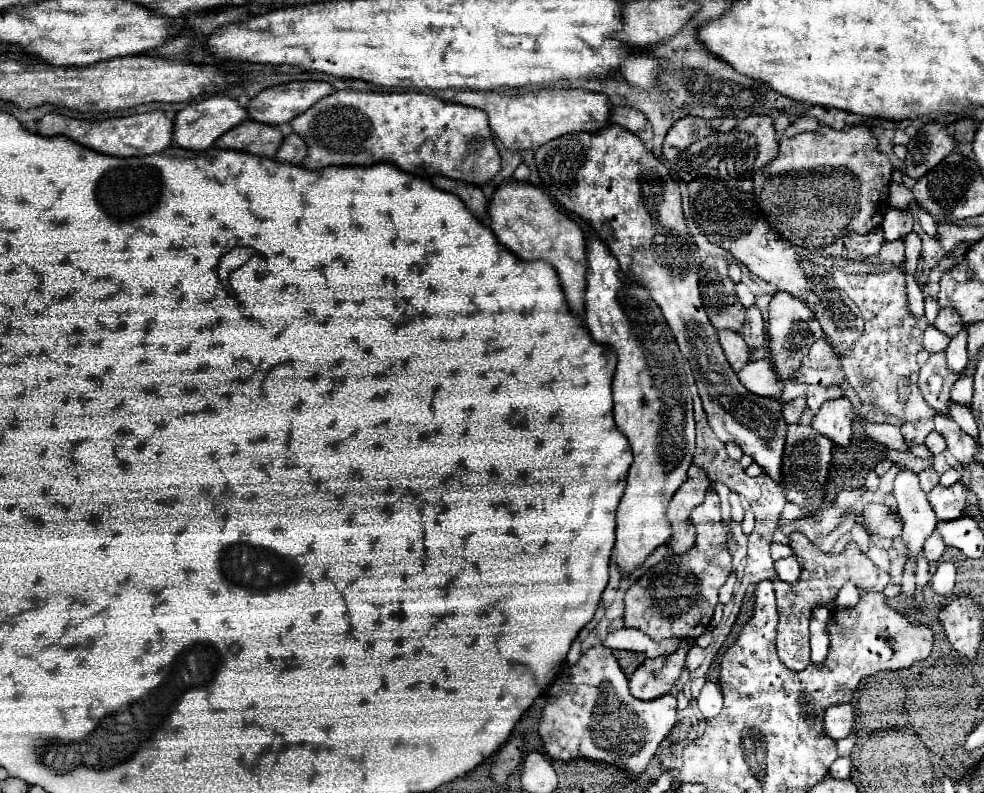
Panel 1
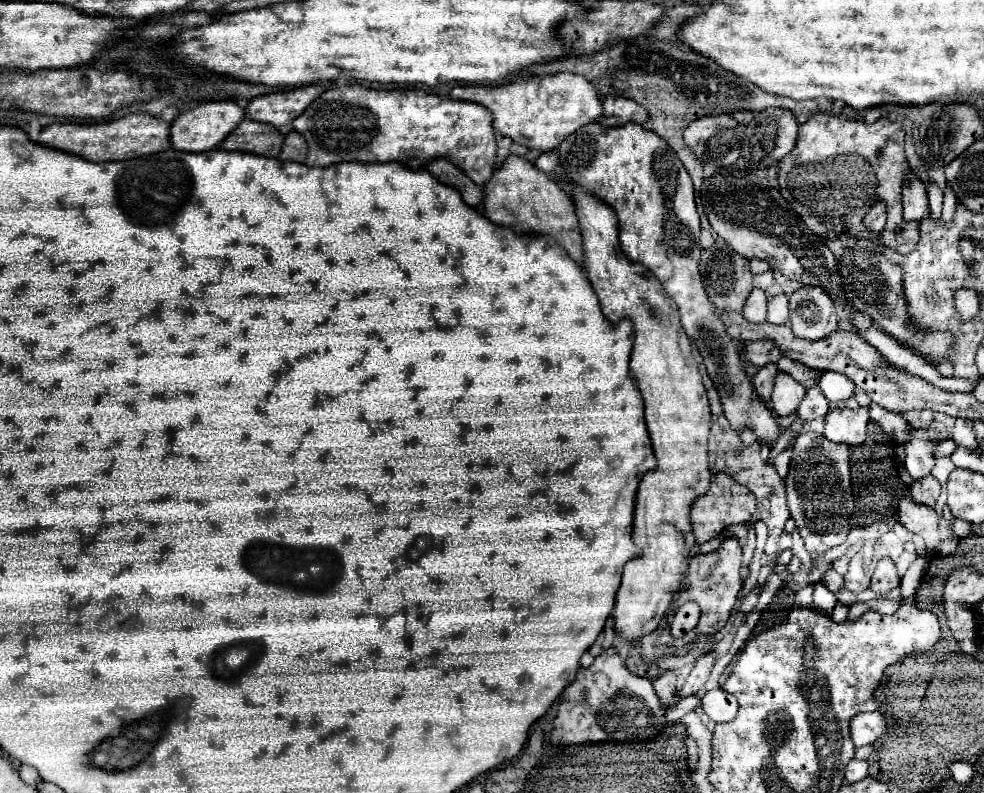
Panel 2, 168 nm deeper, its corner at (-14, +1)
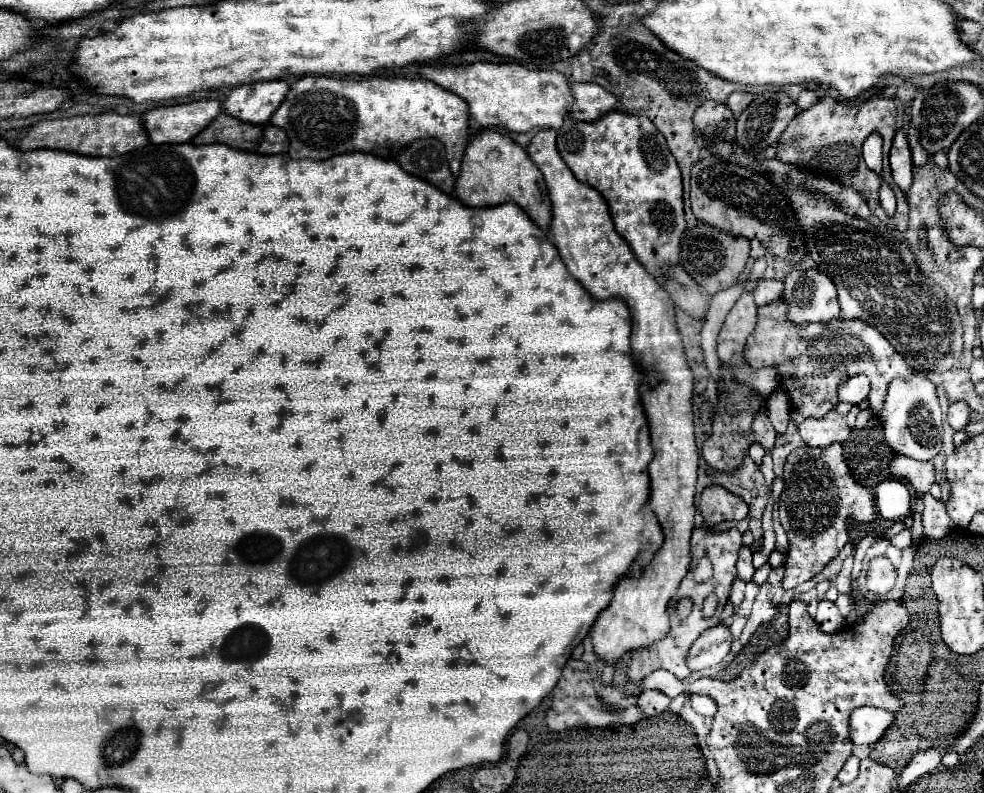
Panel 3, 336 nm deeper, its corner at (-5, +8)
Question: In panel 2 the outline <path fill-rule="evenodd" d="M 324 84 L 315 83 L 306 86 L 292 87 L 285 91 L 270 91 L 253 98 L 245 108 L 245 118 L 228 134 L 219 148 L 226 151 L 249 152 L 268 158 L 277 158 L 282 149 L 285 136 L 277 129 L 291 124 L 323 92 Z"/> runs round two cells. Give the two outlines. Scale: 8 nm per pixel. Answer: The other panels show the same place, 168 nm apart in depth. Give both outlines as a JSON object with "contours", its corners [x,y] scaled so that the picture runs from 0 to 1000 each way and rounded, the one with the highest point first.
{"contours":[[[[329,106],[297,110],[290,115],[274,115],[257,124],[249,136],[249,148],[260,154],[287,161],[296,156],[328,116]]],[[[249,148],[247,154],[244,154],[239,164],[224,179],[223,187],[282,199],[289,174],[290,172],[282,161]]]]}

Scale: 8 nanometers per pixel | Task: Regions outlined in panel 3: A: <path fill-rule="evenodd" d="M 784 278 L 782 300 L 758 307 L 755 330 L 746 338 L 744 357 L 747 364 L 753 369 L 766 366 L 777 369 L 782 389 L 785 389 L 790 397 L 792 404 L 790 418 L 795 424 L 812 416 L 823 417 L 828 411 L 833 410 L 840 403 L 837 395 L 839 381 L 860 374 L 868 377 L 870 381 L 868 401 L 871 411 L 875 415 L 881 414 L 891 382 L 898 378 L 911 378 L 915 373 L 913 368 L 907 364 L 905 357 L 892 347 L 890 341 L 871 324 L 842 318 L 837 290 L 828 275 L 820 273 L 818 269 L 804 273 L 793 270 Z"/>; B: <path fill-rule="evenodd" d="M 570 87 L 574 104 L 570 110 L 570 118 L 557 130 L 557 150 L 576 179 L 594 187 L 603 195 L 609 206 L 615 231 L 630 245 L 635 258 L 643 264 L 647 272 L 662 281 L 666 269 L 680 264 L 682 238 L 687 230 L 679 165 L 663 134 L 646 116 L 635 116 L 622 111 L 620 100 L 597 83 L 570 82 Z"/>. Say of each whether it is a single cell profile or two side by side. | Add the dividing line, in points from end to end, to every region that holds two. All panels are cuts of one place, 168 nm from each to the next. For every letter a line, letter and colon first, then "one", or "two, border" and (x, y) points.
A: two, border (781, 300), (787, 305), (787, 319), (793, 323), (829, 322), (842, 318)
B: two, border (619, 108), (610, 110), (594, 120), (583, 121), (576, 120), (573, 117), (570, 118)

